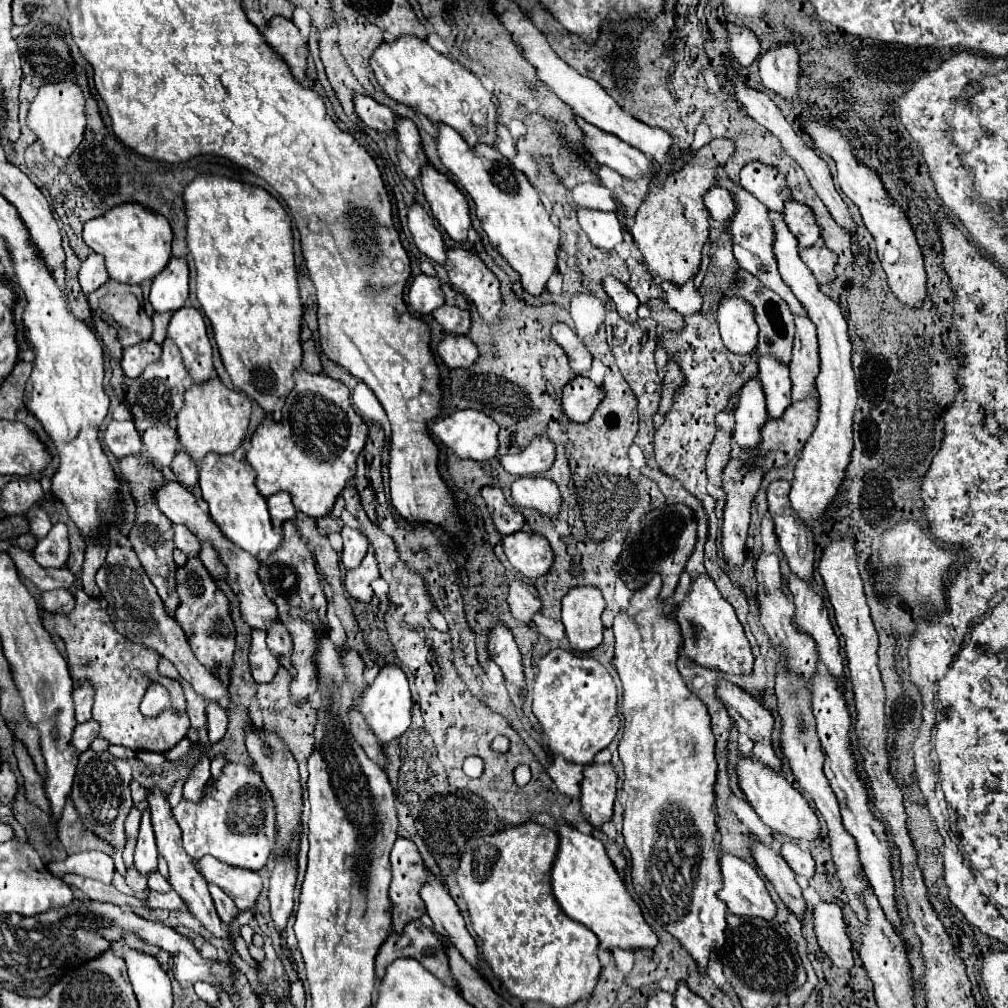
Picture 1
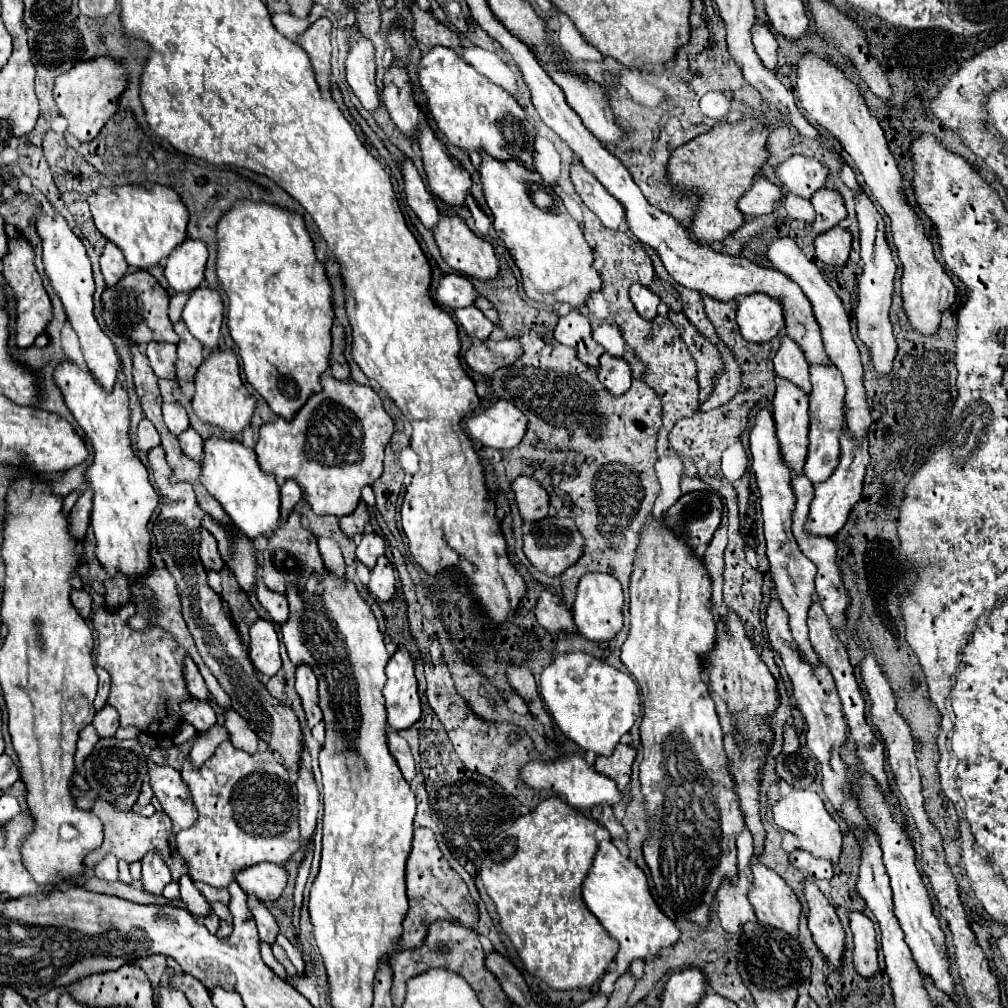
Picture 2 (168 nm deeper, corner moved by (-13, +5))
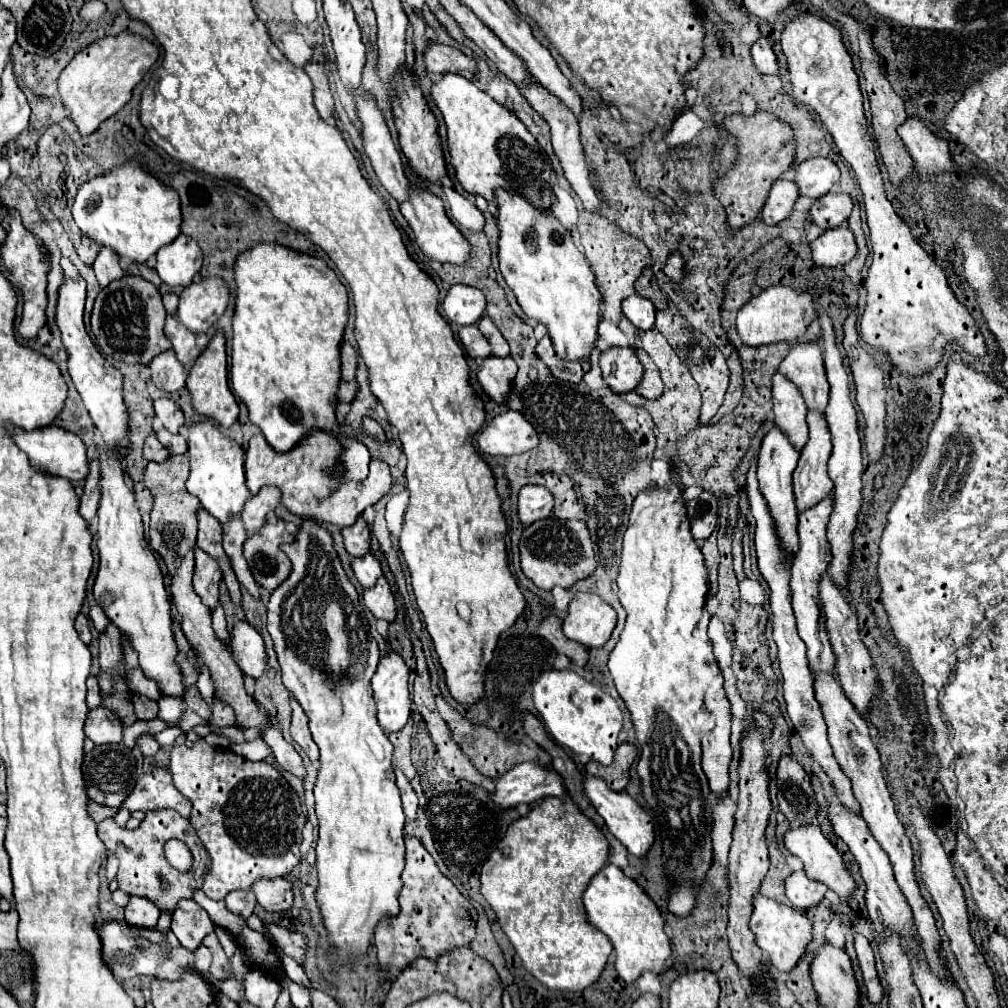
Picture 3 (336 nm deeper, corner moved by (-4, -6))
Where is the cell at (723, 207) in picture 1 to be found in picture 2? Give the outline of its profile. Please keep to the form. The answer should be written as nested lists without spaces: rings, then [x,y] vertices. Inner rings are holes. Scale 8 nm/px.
[[[756,176],[752,186],[740,196],[738,210],[748,218],[758,214],[770,214],[774,210],[774,204],[780,200],[780,196],[782,190],[778,186],[774,186],[762,176]]]

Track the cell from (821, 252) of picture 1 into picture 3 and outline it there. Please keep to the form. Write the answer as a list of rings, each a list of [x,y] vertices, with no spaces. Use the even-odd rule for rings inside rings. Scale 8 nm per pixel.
[[[847,227],[827,229],[815,241],[811,241],[813,261],[821,267],[837,267],[845,265],[857,253],[855,235]]]

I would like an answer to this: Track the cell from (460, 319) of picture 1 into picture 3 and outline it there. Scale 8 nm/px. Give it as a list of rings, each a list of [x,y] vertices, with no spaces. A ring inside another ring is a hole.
[[[467,325],[459,329],[459,339],[461,345],[465,349],[465,353],[475,359],[475,361],[483,361],[487,357],[491,357],[491,345],[489,341],[483,337],[483,333],[479,331],[477,325]]]

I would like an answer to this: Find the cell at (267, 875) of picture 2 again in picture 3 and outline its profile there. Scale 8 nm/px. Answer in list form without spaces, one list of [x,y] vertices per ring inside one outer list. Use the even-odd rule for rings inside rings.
[[[259,879],[255,883],[255,895],[267,911],[287,911],[293,907],[293,883],[289,879]]]

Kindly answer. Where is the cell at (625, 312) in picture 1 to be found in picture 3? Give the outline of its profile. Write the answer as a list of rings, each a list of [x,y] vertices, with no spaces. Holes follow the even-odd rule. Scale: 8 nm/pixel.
[[[641,295],[627,297],[623,301],[623,313],[637,329],[653,329],[655,325],[655,307]]]

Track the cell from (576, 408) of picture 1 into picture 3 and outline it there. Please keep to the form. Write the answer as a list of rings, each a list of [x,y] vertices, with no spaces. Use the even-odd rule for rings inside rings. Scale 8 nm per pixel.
[[[609,347],[601,353],[599,365],[603,379],[615,393],[633,391],[643,377],[643,365],[639,363],[633,347]]]

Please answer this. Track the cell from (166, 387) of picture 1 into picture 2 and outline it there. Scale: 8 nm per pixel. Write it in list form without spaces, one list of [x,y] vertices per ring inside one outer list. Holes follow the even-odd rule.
[[[182,320],[174,324],[174,332],[180,336],[178,360],[176,360],[176,380],[194,378],[198,366],[204,360],[202,344],[188,332],[188,328],[186,328],[186,324]]]

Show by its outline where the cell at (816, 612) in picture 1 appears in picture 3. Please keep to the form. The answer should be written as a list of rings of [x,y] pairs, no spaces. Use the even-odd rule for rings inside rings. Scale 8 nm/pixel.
[[[815,679],[815,695],[823,707],[823,715],[825,715],[825,721],[827,721],[827,727],[829,727],[829,743],[833,747],[833,755],[835,759],[839,761],[843,773],[851,779],[853,783],[853,793],[855,793],[855,799],[859,801],[861,805],[861,813],[863,813],[863,819],[867,821],[869,829],[871,829],[871,835],[877,839],[877,843],[883,847],[883,851],[889,855],[891,859],[891,865],[893,865],[893,871],[895,871],[895,879],[897,879],[897,885],[901,887],[901,891],[905,893],[911,909],[913,909],[913,915],[915,915],[915,927],[917,927],[917,933],[921,937],[921,947],[925,951],[925,959],[931,967],[931,971],[935,975],[939,975],[939,979],[943,983],[953,981],[951,977],[951,971],[947,967],[947,961],[945,957],[941,955],[943,949],[941,949],[941,937],[937,933],[937,927],[935,927],[935,919],[933,919],[933,913],[929,909],[929,905],[925,903],[921,891],[919,891],[919,883],[917,883],[917,877],[915,877],[915,867],[913,867],[913,849],[911,849],[911,843],[905,835],[905,829],[895,813],[895,803],[891,799],[891,793],[885,785],[885,779],[883,779],[883,771],[881,771],[881,759],[879,759],[879,753],[877,753],[877,747],[873,745],[873,739],[869,735],[869,727],[865,723],[865,719],[855,711],[855,707],[851,707],[851,701],[843,695],[843,689],[839,687],[839,681],[837,679]]]

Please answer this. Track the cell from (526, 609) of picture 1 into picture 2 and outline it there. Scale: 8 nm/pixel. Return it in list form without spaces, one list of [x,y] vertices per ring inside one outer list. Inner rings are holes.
[[[550,590],[540,592],[534,614],[536,614],[538,624],[544,626],[548,632],[566,632],[566,630],[576,632],[570,610],[564,606],[562,598],[552,594]]]

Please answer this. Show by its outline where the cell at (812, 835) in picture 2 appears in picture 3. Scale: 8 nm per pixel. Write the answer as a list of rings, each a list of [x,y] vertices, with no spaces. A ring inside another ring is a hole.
[[[817,823],[803,825],[799,829],[789,829],[789,833],[785,833],[785,847],[805,863],[805,873],[807,873],[809,879],[827,885],[843,901],[851,901],[853,899],[853,893],[857,889],[857,883],[851,877],[851,873],[845,869],[845,863],[843,863],[839,851],[831,845],[831,841],[827,837],[823,837],[823,833],[821,833],[821,829],[819,829]]]

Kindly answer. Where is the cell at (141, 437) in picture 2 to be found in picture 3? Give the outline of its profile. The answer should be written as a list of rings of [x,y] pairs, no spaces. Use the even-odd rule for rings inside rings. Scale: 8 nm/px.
[[[151,433],[145,441],[145,449],[143,449],[143,457],[147,461],[155,461],[155,463],[163,463],[171,457],[171,451],[159,443],[159,439],[155,437],[155,433]]]

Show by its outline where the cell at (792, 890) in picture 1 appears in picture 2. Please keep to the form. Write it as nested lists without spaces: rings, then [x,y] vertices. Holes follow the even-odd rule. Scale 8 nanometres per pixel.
[[[806,876],[802,880],[804,898],[808,902],[808,928],[820,952],[828,958],[830,964],[840,966],[842,950],[844,950],[844,930],[836,916],[834,906],[830,906],[828,898],[820,892],[814,878]]]

